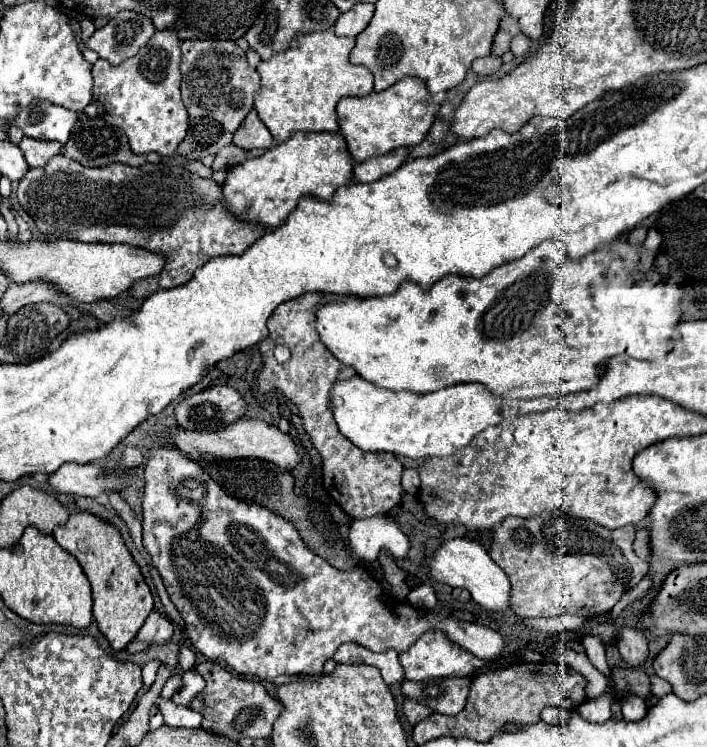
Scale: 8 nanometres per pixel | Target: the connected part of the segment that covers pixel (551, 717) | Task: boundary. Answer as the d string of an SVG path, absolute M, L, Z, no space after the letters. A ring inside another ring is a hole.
M546 707L541 712L541 719L549 724L563 724L563 720L560 716L560 708L557 707Z

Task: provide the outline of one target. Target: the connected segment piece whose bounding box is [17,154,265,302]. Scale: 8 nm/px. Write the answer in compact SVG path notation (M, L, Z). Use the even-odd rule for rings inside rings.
M57 154L43 168L31 168L23 176L17 188L17 198L19 198L19 204L31 214L37 228L51 240L69 238L79 242L125 242L125 244L141 246L151 252L163 254L165 256L163 272L145 280L139 280L131 288L133 298L139 302L145 300L151 292L189 282L193 272L211 258L225 256L225 254L241 254L265 232L263 226L247 224L227 212L221 196L221 184L209 178L199 178L183 170L181 166L171 166L165 162L145 164L139 168L109 164L103 168L85 170L85 166L81 166L79 162L65 158L63 154Z

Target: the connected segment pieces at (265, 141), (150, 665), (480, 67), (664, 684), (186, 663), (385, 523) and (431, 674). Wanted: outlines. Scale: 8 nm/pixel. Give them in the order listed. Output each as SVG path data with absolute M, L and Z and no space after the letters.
M251 110L243 120L243 124L237 128L237 132L233 134L233 144L245 150L251 150L251 148L267 150L269 146L273 146L273 136L267 130L267 126L259 120L257 112Z
M151 660L151 662L147 662L147 664L143 666L143 684L145 684L145 688L149 688L149 686L153 684L155 672L157 672L159 666L161 666L159 660Z
M487 54L483 58L477 58L473 64L471 64L471 70L479 76L493 76L497 70L501 68L501 58L493 56L493 54Z
M651 674L649 680L651 680L651 692L653 692L657 698L661 698L663 694L667 696L667 694L671 692L671 684L669 684L667 680L663 680L663 678L655 676L655 674Z
M183 644L181 652L179 652L179 668L181 670L191 670L193 666L195 666L195 652L187 644Z
M387 516L353 520L349 542L351 552L365 562L373 562L381 548L387 548L395 558L405 558L405 554L409 552L407 536Z
M425 632L407 652L399 654L399 662L405 670L407 680L427 680L427 678L443 678L443 676L467 676L475 674L481 668L487 666L487 660L473 656L471 652L459 648L457 644L451 644L443 632Z

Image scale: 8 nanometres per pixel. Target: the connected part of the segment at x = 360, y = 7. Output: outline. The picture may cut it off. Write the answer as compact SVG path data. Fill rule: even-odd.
M359 2L355 4L349 12L343 12L337 22L335 22L335 34L337 36L357 36L363 32L363 28L367 28L367 24L371 22L375 6L369 2Z

